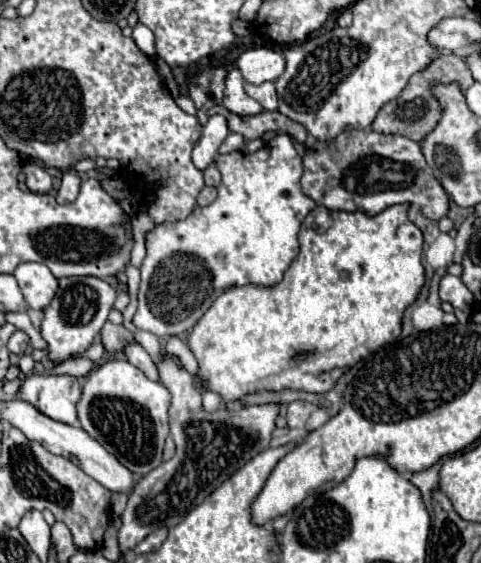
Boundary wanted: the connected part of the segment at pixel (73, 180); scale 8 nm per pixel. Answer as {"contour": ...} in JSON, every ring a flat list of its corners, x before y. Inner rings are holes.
{"contour":[[66,172,64,178,62,178,62,188,56,194,56,200,60,204,74,202,76,196,78,196,78,192,80,192,80,184,82,184,82,180,80,180,80,176,76,172]]}

